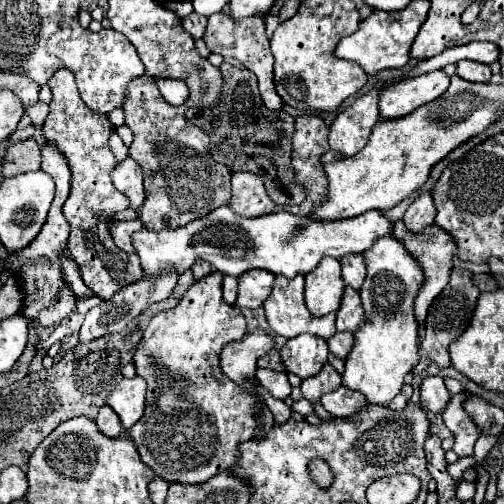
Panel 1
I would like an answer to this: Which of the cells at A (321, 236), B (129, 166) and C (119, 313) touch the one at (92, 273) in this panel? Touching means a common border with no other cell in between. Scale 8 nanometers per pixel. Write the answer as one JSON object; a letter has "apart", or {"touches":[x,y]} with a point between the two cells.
{"A":{"touches":[140,263]},"B":{"touches":[118,188]},"C":{"touches":[122,288]}}

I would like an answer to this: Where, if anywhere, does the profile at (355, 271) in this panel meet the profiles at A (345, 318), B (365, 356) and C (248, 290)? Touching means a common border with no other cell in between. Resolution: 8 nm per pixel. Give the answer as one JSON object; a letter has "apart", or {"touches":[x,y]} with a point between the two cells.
{"A":{"touches":[352,287]},"B":{"touches":[365,270]},"C":"apart"}

